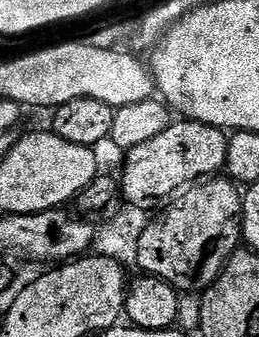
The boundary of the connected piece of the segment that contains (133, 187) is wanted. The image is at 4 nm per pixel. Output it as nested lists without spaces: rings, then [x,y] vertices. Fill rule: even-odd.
[[[188,119],[174,120],[163,135],[124,154],[125,166],[119,170],[120,196],[126,197],[130,206],[141,209],[151,206],[152,201],[164,202],[178,191],[220,174],[225,168],[228,146],[226,130]]]

